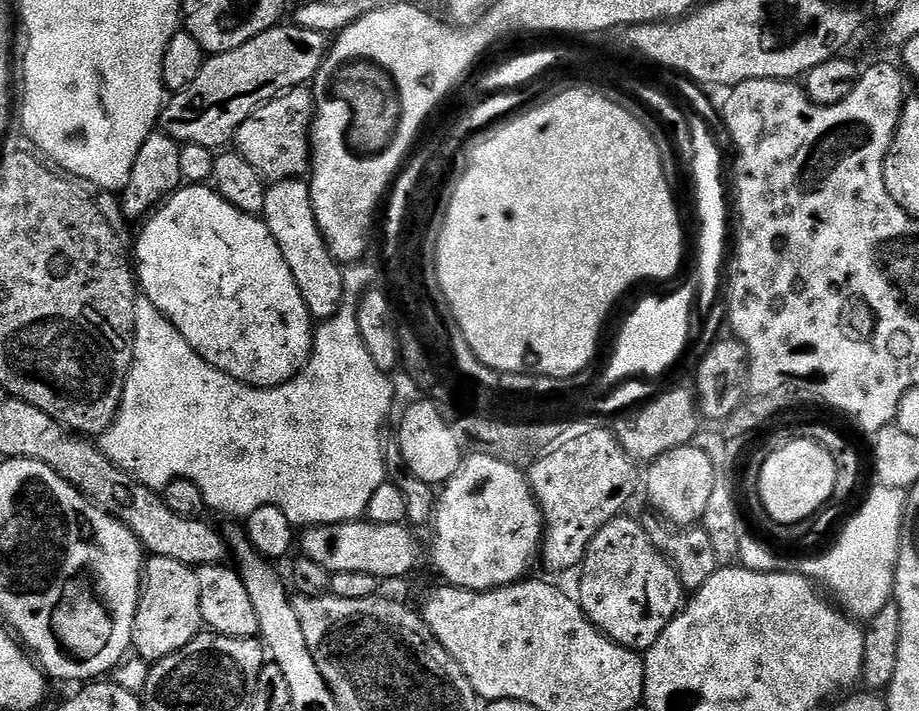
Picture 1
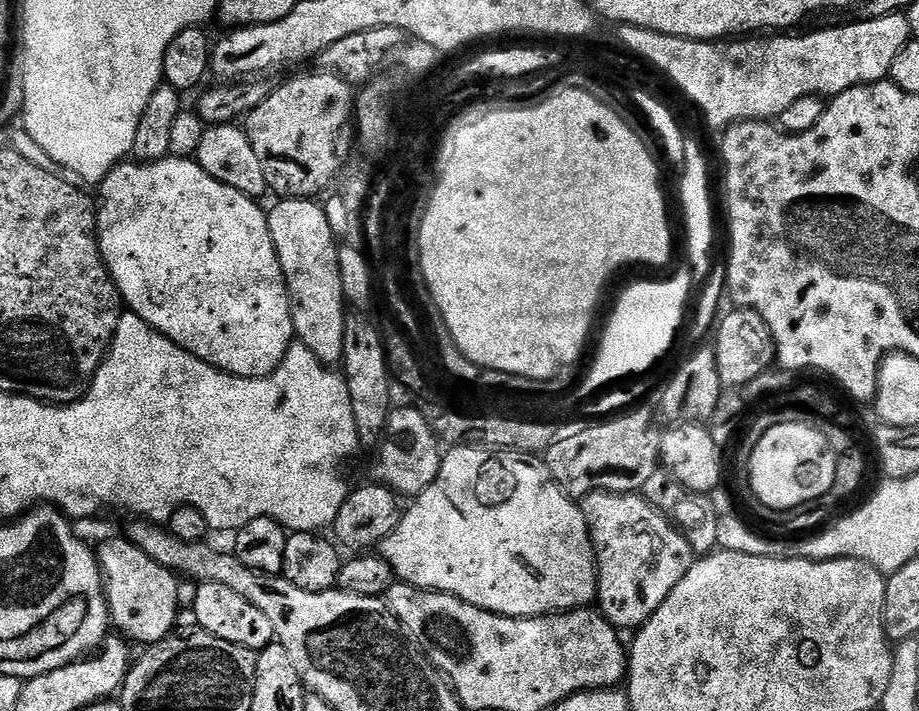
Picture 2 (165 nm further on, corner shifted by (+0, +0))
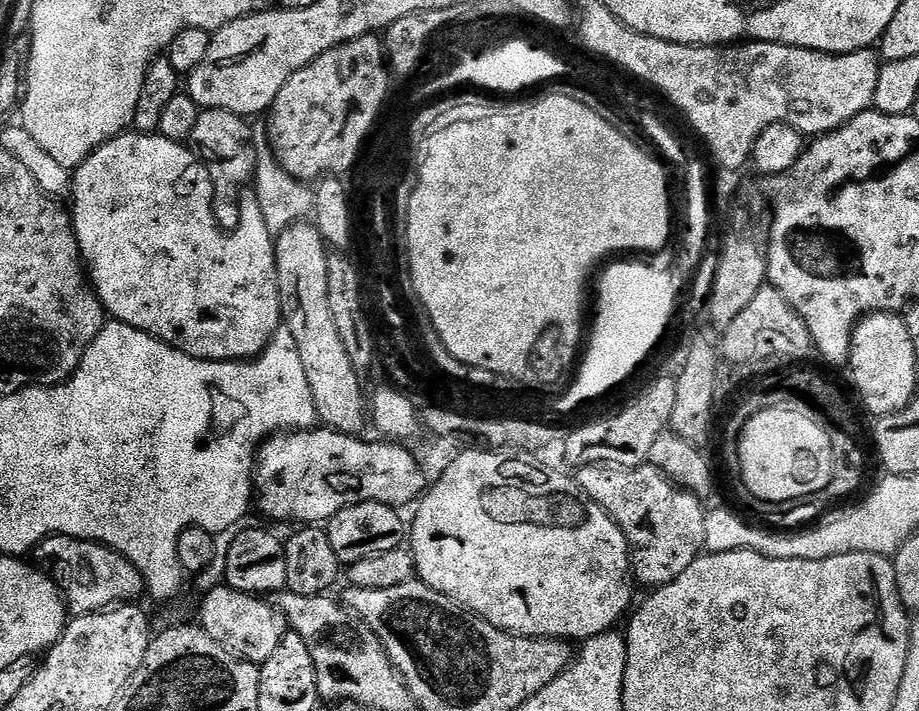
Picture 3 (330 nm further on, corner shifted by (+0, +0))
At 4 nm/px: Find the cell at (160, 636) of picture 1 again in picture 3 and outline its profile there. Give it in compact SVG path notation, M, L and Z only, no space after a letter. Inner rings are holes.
M50 536L48 537L48 539L42 541L42 543L39 544L38 553L39 552L41 560L39 560L39 563L46 566L47 571L50 573L52 579L56 581L56 586L60 589L63 595L67 611L71 613L72 616L89 616L91 612L105 611L113 607L113 605L115 605L117 602L139 601L139 596L141 595L143 597L145 595L146 589L144 586L144 579L142 578L142 574L138 574L138 570L135 568L135 566L133 566L132 563L127 560L125 556L123 556L122 554L118 554L116 552L116 549L108 548L104 544L98 544L95 540L79 540L78 538L74 538L73 536Z

